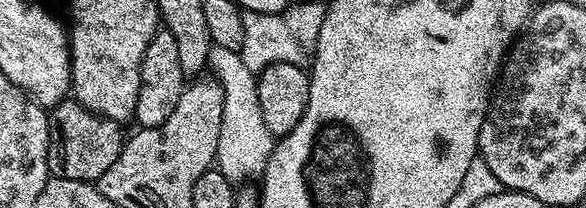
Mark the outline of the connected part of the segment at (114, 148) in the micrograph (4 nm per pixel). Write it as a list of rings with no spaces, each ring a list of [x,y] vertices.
[[[65,98],[48,112],[48,171],[55,178],[86,180],[95,182],[118,162],[120,151],[124,149],[125,133],[120,133],[121,125],[115,120],[107,120],[104,116],[96,116],[86,106],[82,106],[74,98]]]

